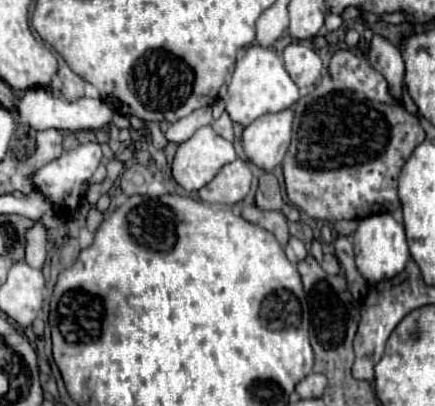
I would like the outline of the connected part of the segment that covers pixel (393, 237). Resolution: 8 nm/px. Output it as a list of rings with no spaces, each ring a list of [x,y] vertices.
[[[389,212],[373,214],[373,216],[367,216],[367,218],[359,220],[359,228],[353,234],[353,242],[355,242],[357,270],[371,284],[381,282],[385,278],[393,278],[395,274],[399,274],[405,268],[405,264],[409,260],[409,250],[407,250],[407,242],[405,242],[403,224],[395,222]]]

